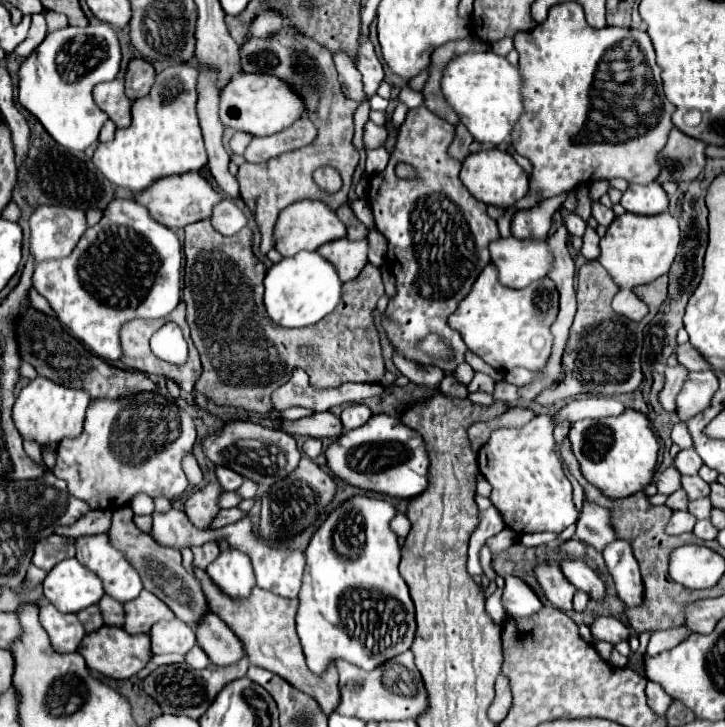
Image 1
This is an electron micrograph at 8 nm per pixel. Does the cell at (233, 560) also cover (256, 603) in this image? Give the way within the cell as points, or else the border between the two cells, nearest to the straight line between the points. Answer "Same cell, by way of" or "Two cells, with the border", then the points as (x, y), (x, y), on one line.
Two cells, with the border (206, 570), (208, 577), (224, 595), (237, 600), (247, 599), (252, 589), (257, 586)

